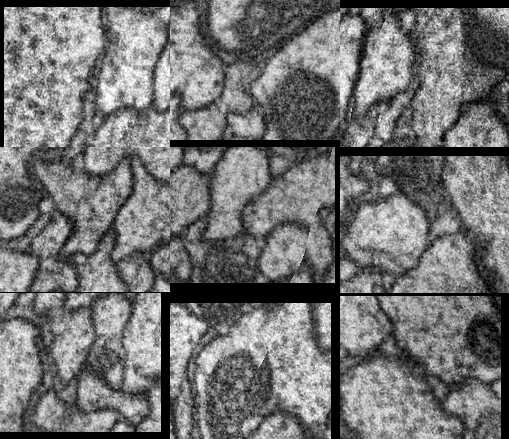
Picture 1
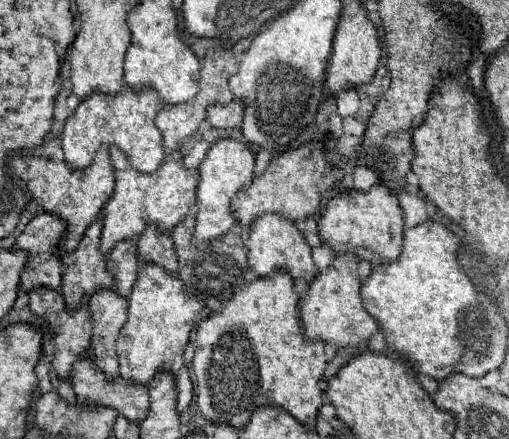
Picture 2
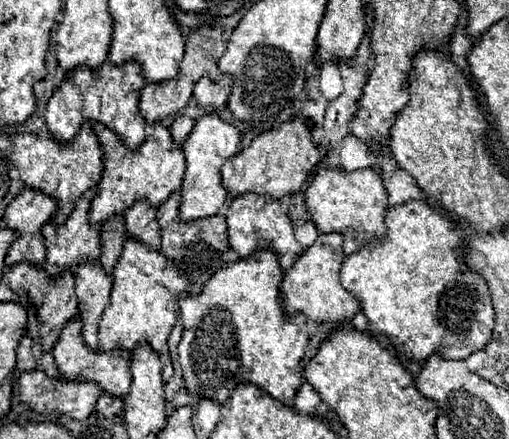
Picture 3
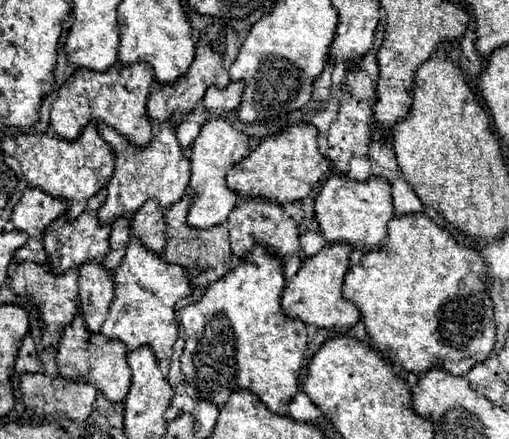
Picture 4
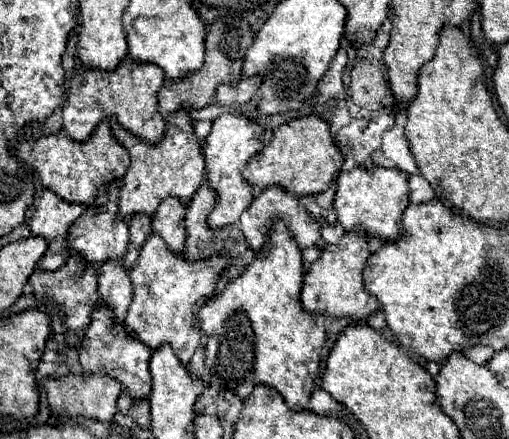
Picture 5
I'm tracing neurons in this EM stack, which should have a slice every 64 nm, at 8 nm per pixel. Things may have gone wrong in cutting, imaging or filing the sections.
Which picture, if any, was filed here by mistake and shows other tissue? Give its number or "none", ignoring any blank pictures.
none

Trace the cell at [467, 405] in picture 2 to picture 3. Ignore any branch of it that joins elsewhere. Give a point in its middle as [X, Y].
[478, 420]

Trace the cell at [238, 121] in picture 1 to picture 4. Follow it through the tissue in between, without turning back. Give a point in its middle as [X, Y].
[223, 102]

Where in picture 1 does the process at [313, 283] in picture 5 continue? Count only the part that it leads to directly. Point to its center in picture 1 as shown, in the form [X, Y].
[345, 311]

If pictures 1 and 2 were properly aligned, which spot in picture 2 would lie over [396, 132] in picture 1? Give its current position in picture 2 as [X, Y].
[365, 132]

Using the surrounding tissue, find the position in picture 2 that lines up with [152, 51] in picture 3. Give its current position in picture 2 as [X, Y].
[168, 67]

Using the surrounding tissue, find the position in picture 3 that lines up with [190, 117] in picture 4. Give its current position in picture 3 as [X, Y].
[184, 106]

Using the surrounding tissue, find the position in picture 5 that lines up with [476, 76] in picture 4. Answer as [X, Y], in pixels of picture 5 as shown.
[485, 69]

